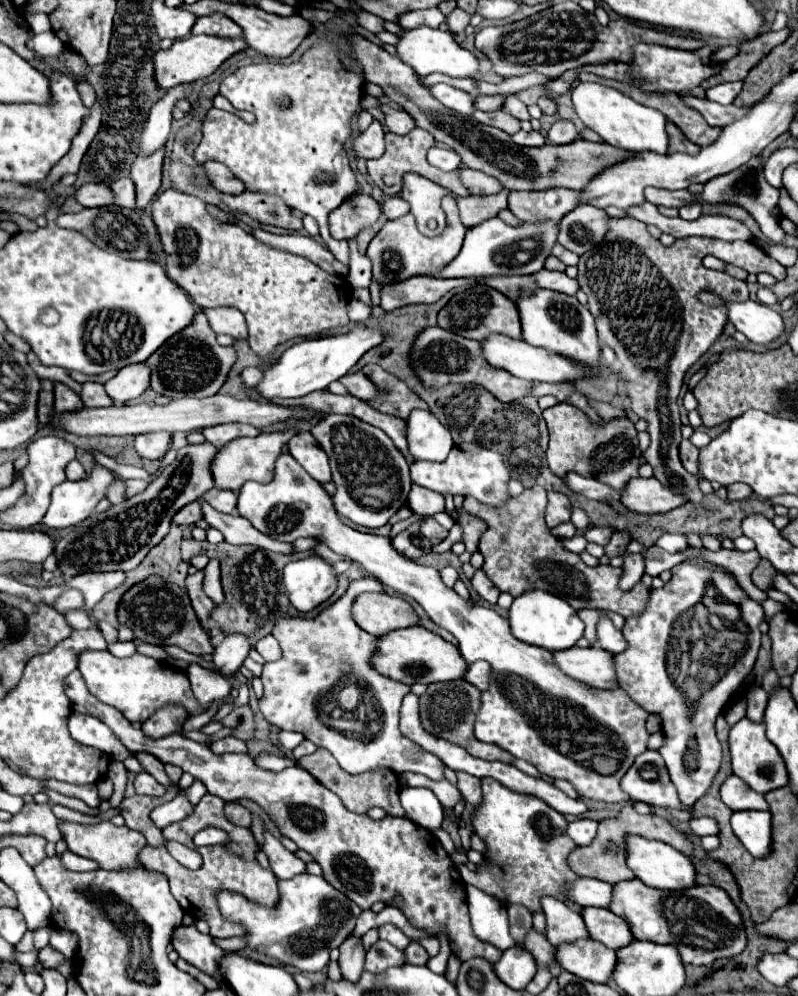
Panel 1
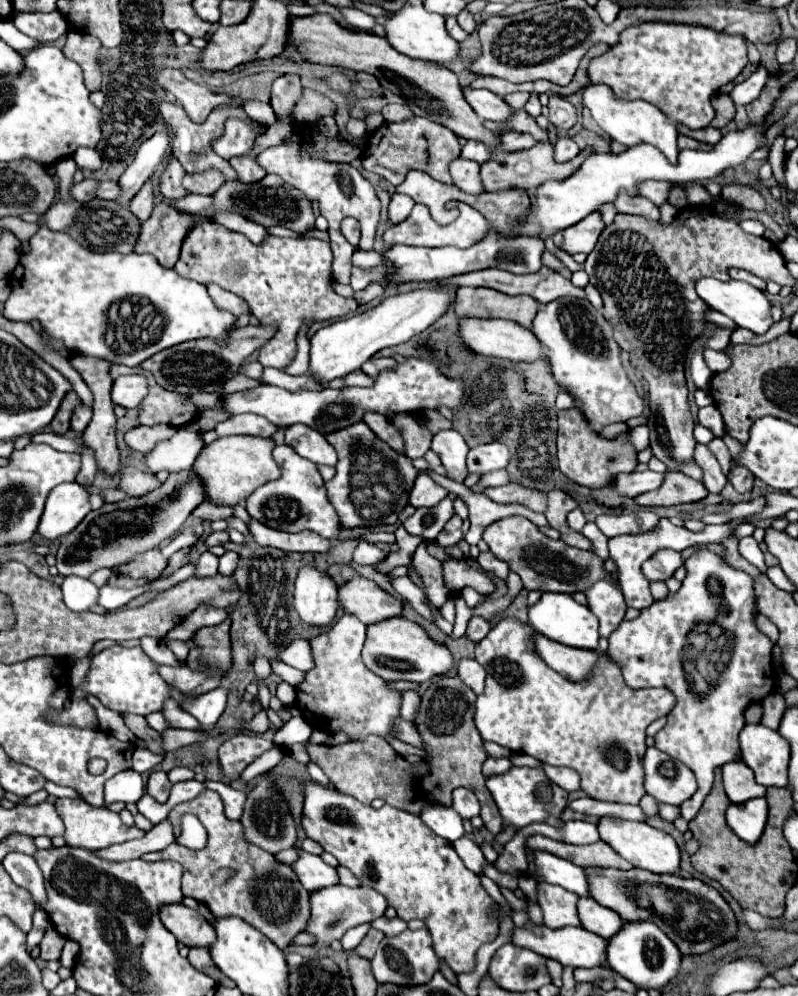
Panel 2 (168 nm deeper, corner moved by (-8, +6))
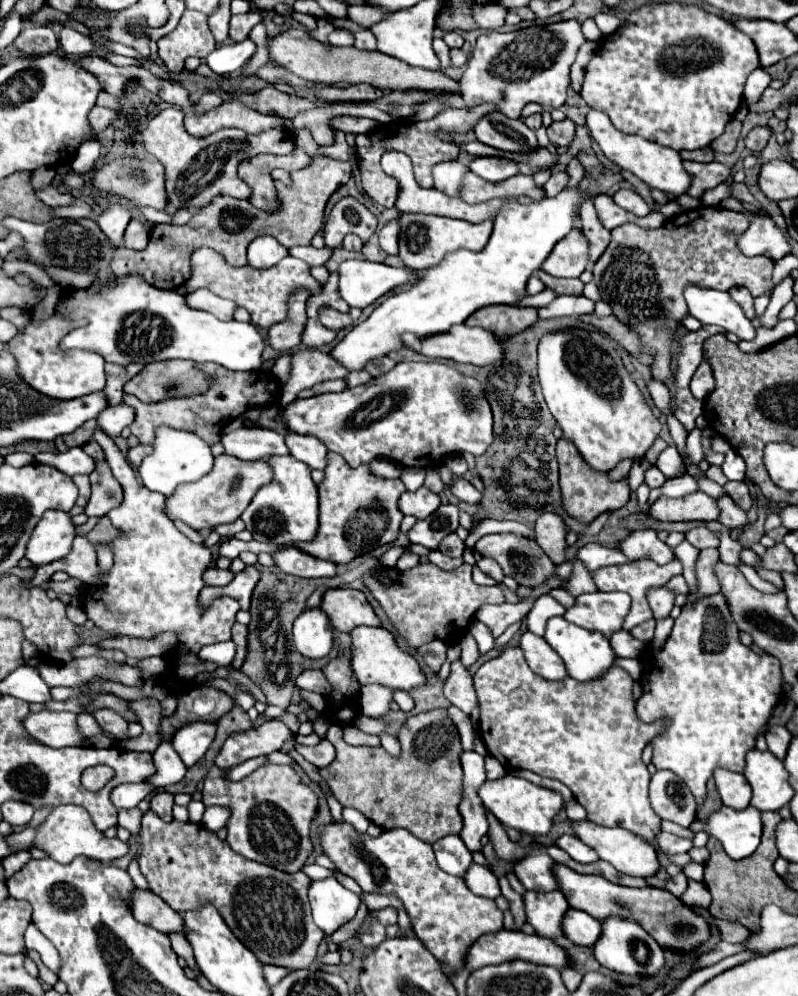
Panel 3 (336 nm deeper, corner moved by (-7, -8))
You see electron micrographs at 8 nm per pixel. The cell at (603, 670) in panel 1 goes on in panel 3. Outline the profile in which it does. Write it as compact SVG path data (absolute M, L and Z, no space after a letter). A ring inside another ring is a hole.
M525 631L519 639L519 647L523 649L525 659L533 673L551 681L567 677L567 671L563 671L563 661L559 659L559 655L555 655L555 651L547 645L543 637Z

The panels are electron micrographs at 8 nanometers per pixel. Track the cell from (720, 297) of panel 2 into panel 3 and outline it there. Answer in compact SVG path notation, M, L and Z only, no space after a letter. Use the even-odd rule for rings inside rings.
M689 285L685 287L683 295L689 315L693 315L703 325L719 325L745 341L755 337L753 323L743 315L741 307L731 299L729 293Z

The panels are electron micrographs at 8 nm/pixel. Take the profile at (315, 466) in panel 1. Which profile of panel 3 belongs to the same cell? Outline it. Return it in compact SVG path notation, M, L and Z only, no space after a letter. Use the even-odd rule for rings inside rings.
M287 433L285 443L287 443L291 455L297 461L307 463L311 469L323 469L327 465L327 447L317 437Z

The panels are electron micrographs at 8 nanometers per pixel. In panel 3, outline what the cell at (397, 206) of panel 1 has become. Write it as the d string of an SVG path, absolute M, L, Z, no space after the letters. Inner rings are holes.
M393 219L379 231L379 245L387 255L397 255L397 237L399 237L399 221Z

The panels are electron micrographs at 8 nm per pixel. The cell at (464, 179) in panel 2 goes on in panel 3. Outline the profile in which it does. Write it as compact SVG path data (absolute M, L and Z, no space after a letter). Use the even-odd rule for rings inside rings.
M445 161L445 163L437 163L433 167L433 187L443 191L445 195L451 195L451 197L459 197L459 189L461 189L461 181L463 181L463 175L467 173L469 169L463 167L461 163L457 161Z

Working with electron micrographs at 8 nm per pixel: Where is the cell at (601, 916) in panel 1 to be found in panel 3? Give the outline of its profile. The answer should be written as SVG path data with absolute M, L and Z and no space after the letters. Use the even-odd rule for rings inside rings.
M569 909L563 915L561 929L569 941L573 941L575 945L583 945L583 947L591 947L591 943L599 939L599 931L601 931L597 919L575 909Z

